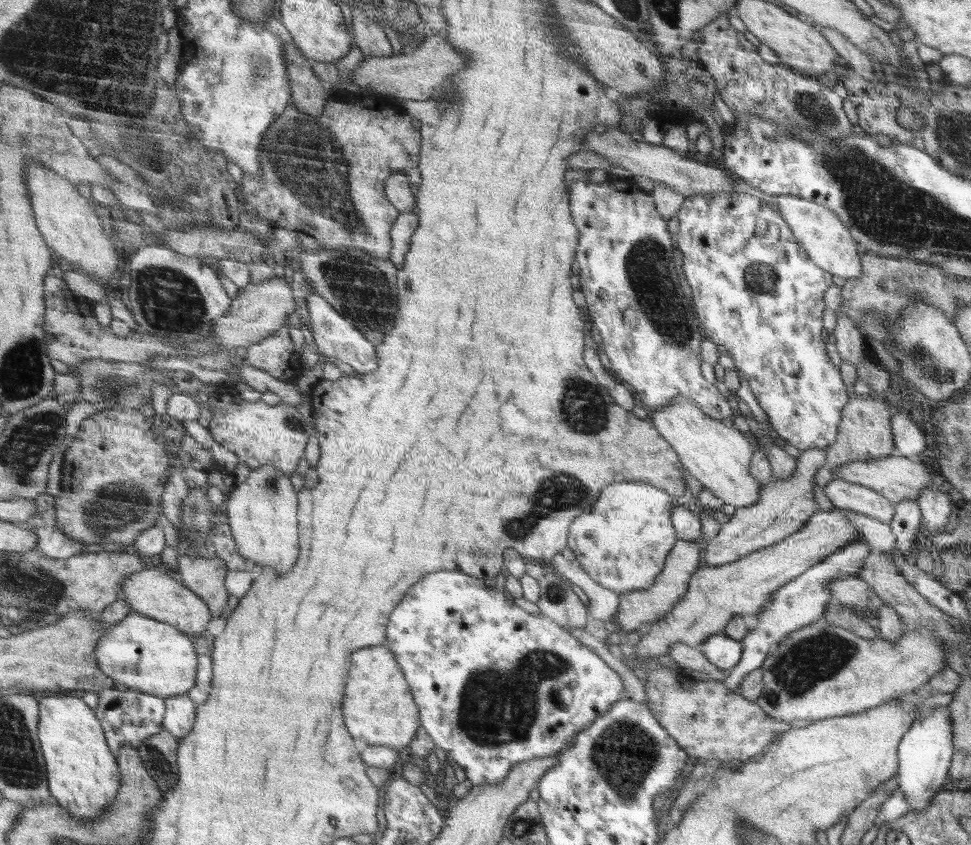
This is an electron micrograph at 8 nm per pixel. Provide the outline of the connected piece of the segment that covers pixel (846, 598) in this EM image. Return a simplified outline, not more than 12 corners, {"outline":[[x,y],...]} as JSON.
{"outline":[[856,574],[829,582],[841,604],[880,609],[883,600]]}

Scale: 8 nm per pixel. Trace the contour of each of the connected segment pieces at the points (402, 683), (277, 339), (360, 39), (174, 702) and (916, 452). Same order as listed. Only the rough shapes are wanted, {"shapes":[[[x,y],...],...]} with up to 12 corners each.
{"shapes":[[[358,650],[346,726],[370,746],[405,748],[421,728],[395,655]],[[289,325],[249,345],[244,362],[286,382],[304,366]],[[359,8],[351,33],[365,58],[393,56],[390,42],[376,20]],[[186,693],[166,697],[165,727],[186,738],[197,705]],[[908,417],[893,418],[899,454],[920,457],[926,434]]]}

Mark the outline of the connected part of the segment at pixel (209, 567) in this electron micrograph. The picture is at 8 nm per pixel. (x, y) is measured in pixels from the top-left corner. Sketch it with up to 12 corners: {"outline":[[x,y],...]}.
{"outline":[[178,557],[184,586],[225,616],[230,568],[222,557]]}

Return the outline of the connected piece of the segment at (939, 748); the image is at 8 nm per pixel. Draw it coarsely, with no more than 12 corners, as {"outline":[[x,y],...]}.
{"outline":[[945,708],[914,719],[897,753],[898,789],[926,812],[949,776]]}

